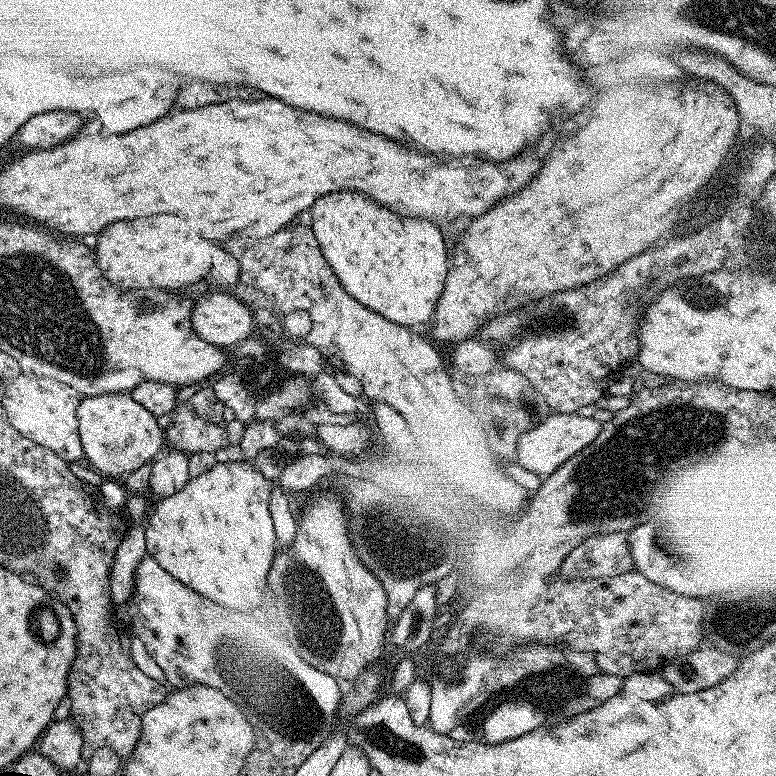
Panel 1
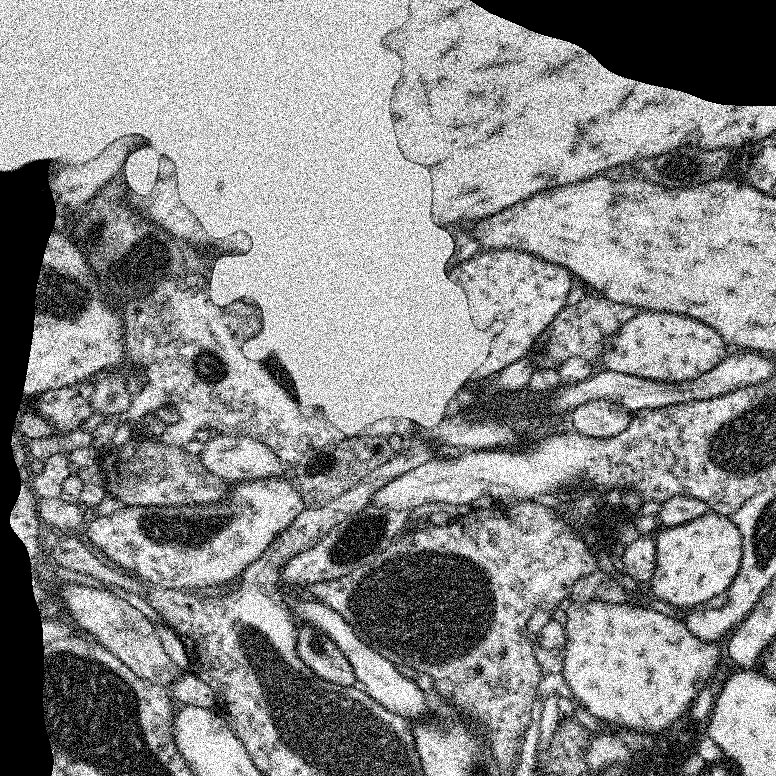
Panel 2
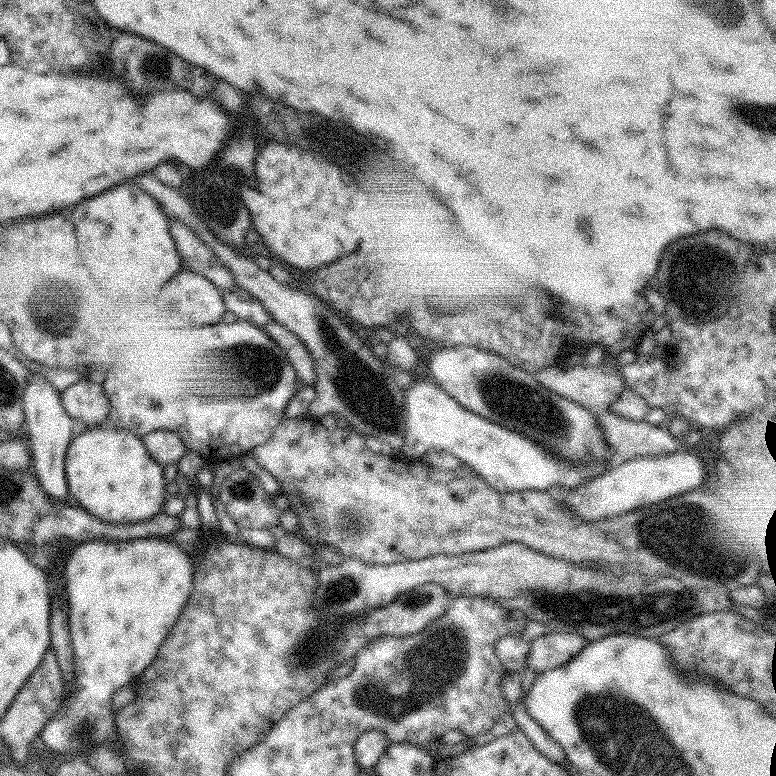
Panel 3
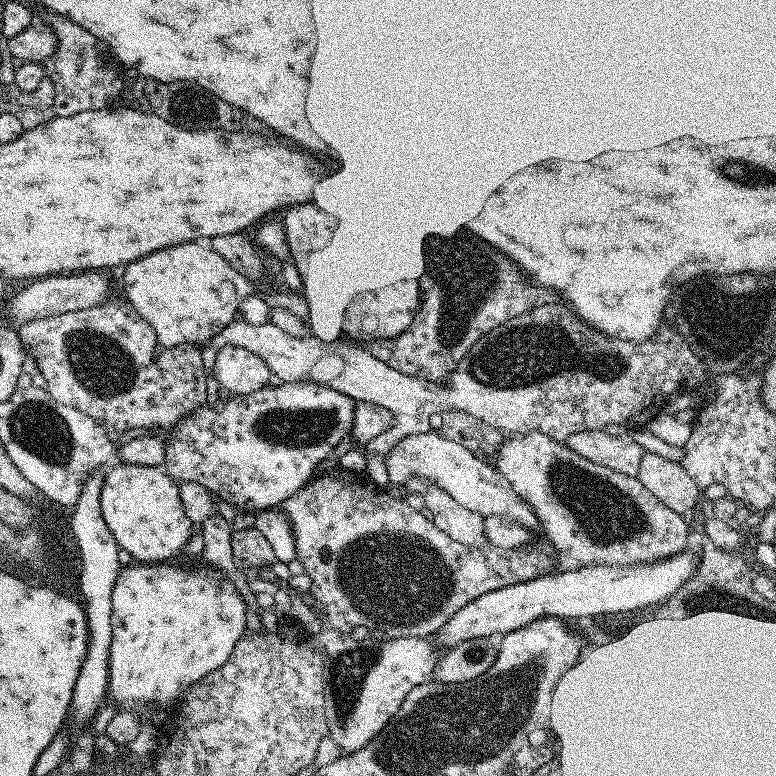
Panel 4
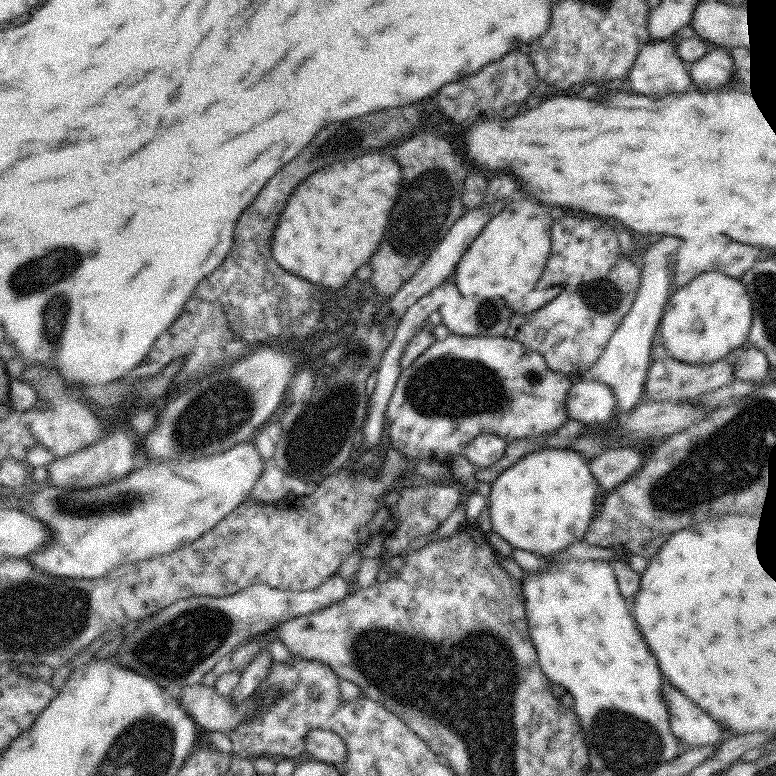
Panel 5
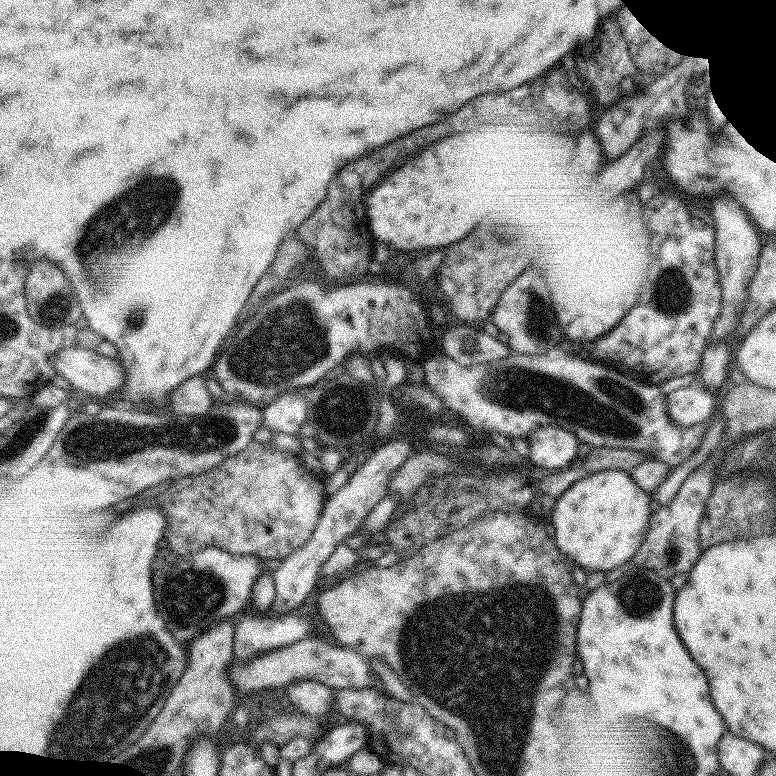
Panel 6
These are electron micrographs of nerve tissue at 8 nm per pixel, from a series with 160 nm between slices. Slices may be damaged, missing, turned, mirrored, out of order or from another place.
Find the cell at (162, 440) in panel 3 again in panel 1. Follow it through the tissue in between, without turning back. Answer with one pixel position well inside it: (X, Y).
(166, 476)

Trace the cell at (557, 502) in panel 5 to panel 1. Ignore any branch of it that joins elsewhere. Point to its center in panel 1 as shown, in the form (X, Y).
(119, 437)

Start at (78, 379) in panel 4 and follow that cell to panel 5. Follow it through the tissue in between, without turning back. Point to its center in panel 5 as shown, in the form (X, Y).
(573, 329)

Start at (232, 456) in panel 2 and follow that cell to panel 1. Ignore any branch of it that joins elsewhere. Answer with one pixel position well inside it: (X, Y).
(542, 450)

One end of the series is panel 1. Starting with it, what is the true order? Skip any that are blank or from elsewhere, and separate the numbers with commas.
1, 2, 4, 3, 5, 6

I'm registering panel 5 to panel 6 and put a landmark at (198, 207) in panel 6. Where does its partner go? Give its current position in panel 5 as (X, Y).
(103, 264)

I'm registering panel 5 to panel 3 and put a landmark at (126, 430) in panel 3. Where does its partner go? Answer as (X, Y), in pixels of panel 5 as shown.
(533, 438)

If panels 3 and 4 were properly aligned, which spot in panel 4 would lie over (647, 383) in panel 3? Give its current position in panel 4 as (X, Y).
(693, 457)

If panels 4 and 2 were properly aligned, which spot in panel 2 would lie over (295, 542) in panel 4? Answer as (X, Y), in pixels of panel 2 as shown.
(533, 583)

